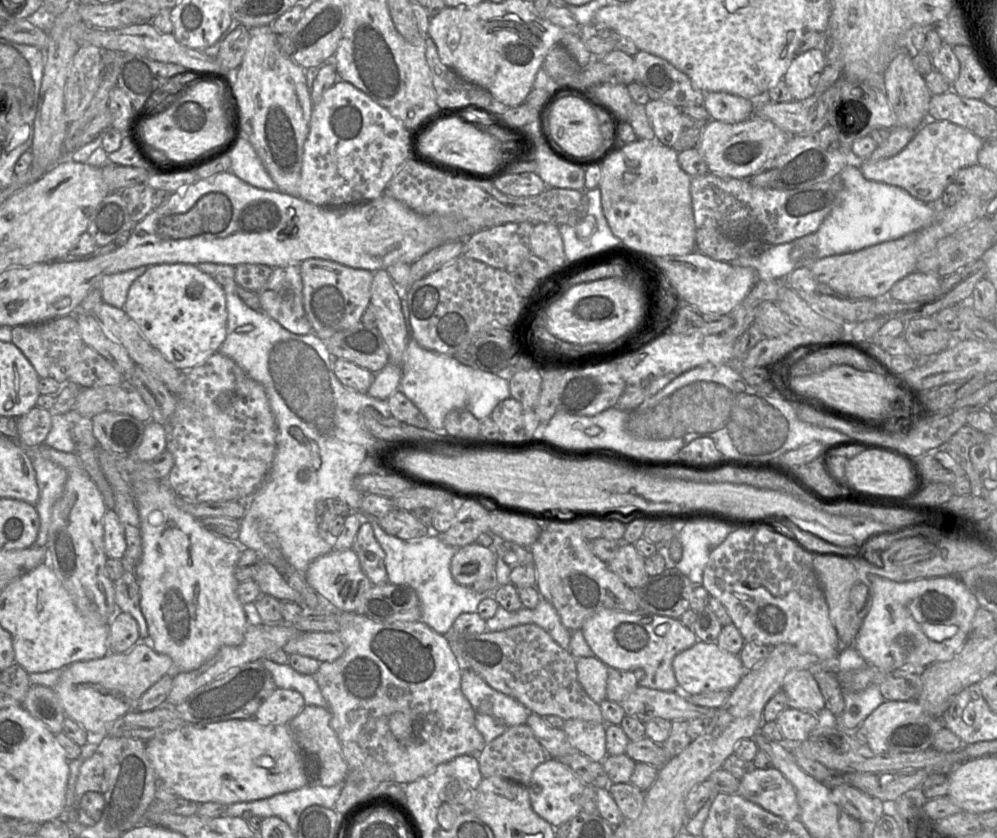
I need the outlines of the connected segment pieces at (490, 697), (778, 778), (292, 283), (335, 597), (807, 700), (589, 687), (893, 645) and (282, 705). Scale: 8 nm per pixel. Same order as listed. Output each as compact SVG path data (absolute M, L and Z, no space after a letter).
M463 669L461 690L470 702L475 713L475 726L483 736L486 744L507 731L507 728L526 724L531 712L514 698L491 688L480 676L471 669Z
M751 768L740 779L738 794L785 821L799 818L796 790L776 768Z
M299 264L273 268L267 283L258 293L261 311L293 334L312 333L303 307L302 289Z
M353 549L336 551L315 559L304 574L306 583L330 603L334 610L359 612L373 584L363 572L358 555Z
M793 671L786 677L782 690L787 695L789 708L816 715L825 708L824 697L812 671Z
M597 657L576 659L578 681L587 695L597 704L606 699L609 668Z
M870 576L870 580L874 590L872 604L853 644L867 664L881 673L899 668L922 670L933 663L949 661L960 651L968 639L971 623L979 604L958 577L943 576L894 582L878 576Z
M277 687L261 704L253 718L263 725L287 725L304 706L304 698L298 691Z

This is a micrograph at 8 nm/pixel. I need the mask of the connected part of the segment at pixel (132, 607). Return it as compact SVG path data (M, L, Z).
M125 570L114 582L117 611L130 614L137 622L141 641L149 639L147 622L140 608L140 590L133 571Z

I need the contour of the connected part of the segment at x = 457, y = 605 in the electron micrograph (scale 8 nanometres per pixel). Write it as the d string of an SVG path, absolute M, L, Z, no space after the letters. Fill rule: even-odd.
M366 514L374 536L385 552L387 582L412 587L421 603L421 620L440 635L452 629L456 618L463 613L477 612L479 603L493 596L492 593L476 593L471 587L458 584L451 574L451 560L458 548L446 545L439 536L425 536L411 540L401 540L387 534L378 519Z

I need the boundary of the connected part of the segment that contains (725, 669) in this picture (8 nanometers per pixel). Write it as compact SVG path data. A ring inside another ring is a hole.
M697 641L689 649L677 654L672 666L680 691L686 695L719 690L732 691L746 672L739 655L721 649L717 643L703 641Z

